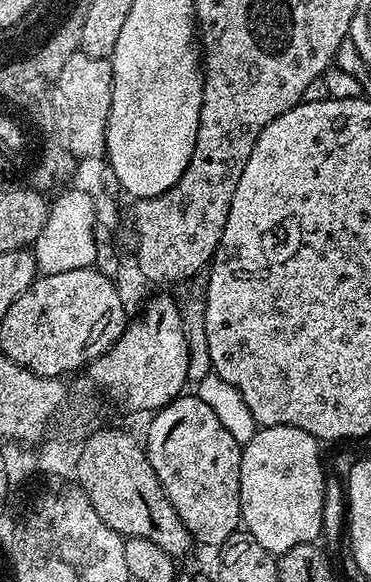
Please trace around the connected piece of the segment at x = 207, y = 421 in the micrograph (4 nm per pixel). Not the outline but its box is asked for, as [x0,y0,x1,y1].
[144,394,243,546]

